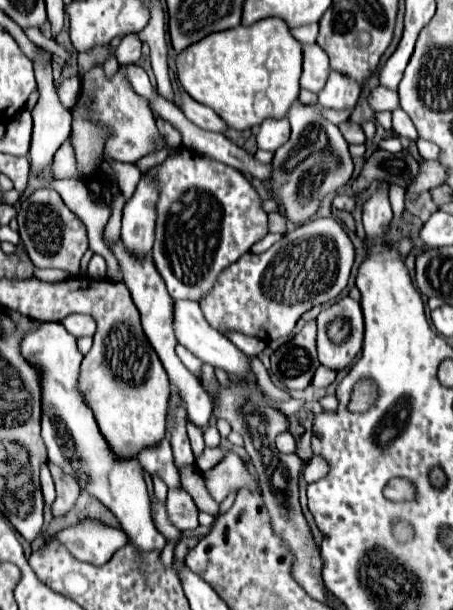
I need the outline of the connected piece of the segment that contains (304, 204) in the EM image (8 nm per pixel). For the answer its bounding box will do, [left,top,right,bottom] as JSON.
[271,101,353,225]

